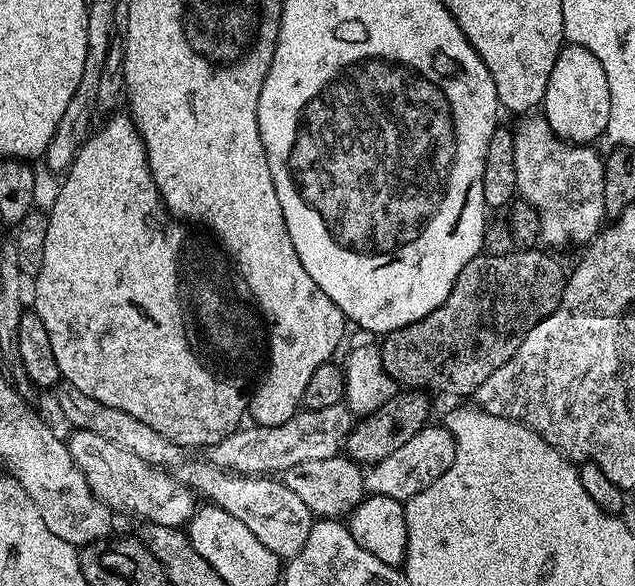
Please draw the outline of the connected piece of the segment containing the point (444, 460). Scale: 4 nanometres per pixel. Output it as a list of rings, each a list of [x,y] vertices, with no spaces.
[[[434,425],[422,427],[410,441],[401,445],[401,449],[394,450],[389,457],[376,463],[366,472],[366,494],[384,495],[400,501],[412,499],[414,495],[433,485],[433,481],[437,481],[437,477],[441,477],[441,473],[445,473],[445,469],[449,469],[454,460],[454,434]]]

